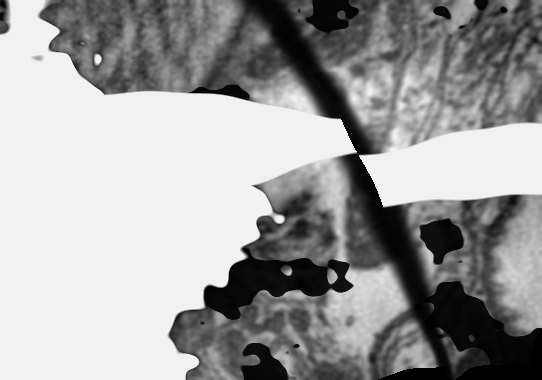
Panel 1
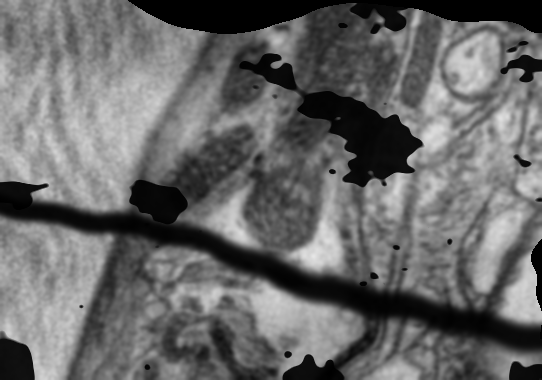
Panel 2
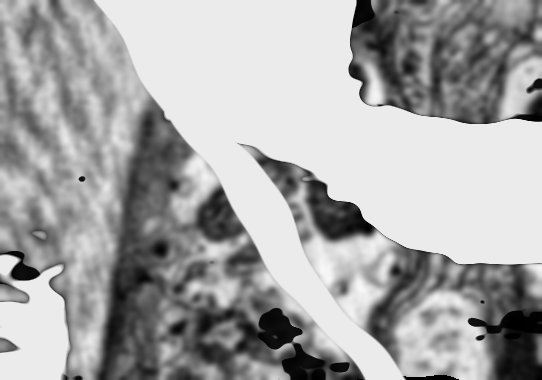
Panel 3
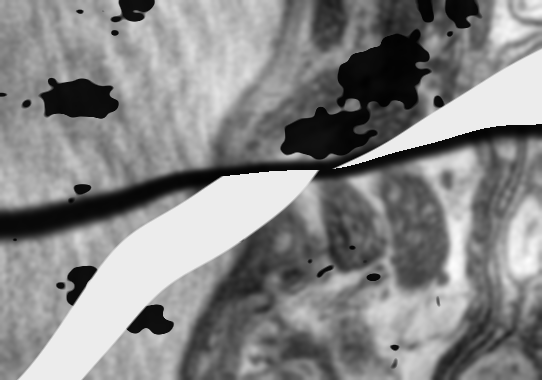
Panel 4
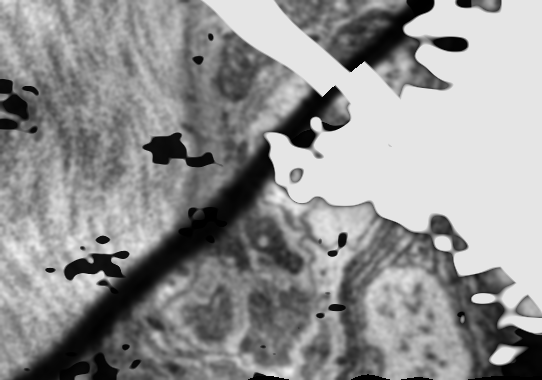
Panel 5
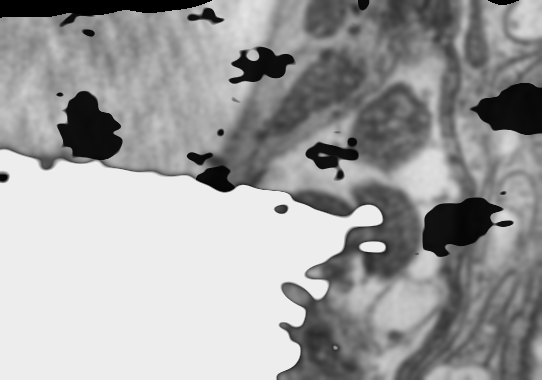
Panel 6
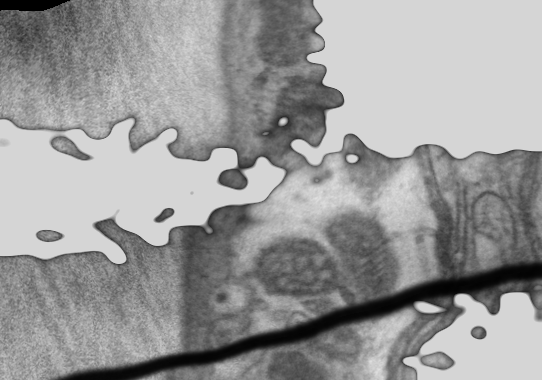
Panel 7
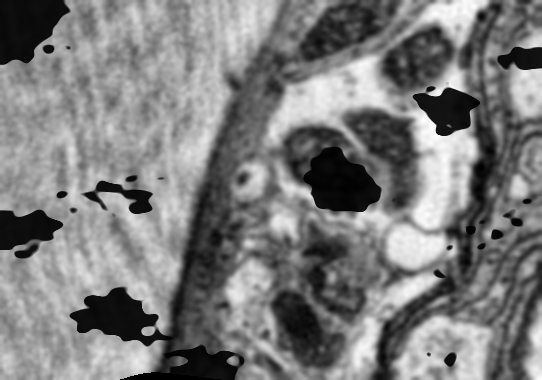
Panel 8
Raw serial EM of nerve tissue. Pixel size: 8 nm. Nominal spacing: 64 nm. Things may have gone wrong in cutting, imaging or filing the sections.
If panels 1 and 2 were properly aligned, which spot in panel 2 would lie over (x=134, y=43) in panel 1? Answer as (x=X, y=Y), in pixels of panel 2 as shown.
(x=38, y=149)

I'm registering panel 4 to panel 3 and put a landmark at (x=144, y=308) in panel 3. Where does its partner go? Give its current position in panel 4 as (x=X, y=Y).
(x=239, y=315)

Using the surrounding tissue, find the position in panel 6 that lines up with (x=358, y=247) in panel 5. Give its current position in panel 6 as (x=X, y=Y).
(x=411, y=349)

